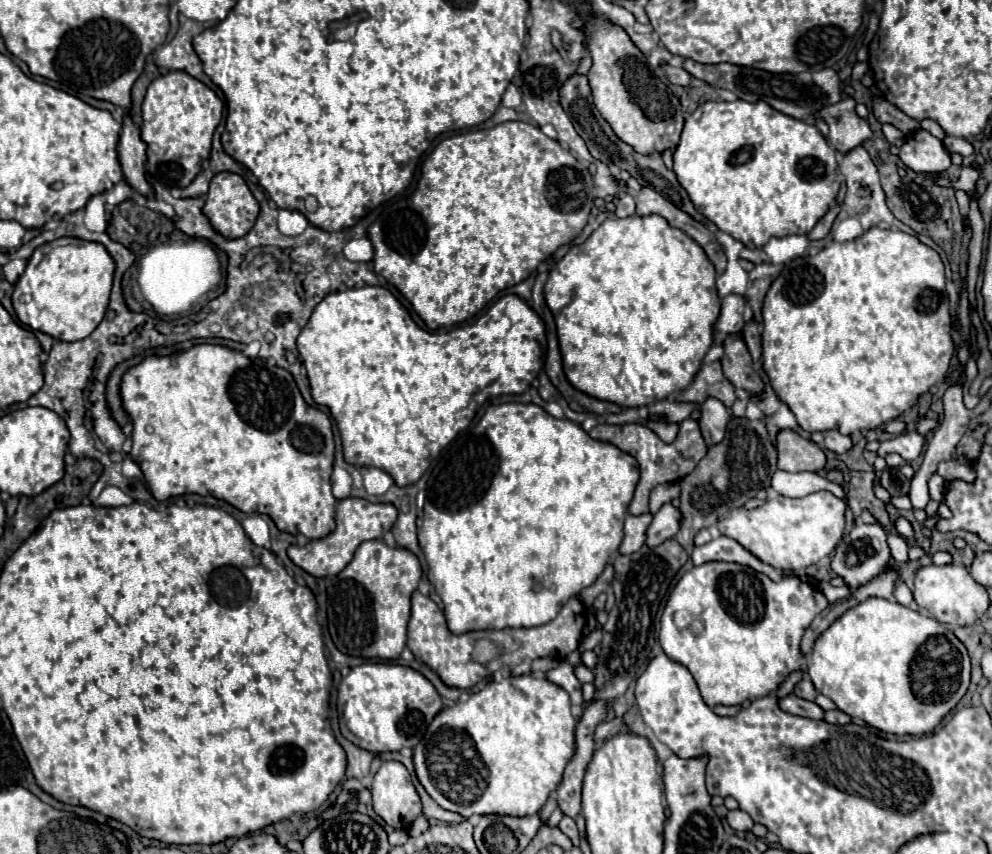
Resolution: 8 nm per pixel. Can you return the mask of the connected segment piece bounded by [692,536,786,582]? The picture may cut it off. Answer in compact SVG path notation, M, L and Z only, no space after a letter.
M716 536L712 542L708 542L704 546L696 546L692 554L694 554L694 566L700 566L704 562L712 562L712 560L722 560L722 562L736 562L736 564L750 566L756 572L766 574L774 582L780 582L786 578L786 572L776 570L776 568L760 562L746 548L742 548L736 540L726 538L726 536Z

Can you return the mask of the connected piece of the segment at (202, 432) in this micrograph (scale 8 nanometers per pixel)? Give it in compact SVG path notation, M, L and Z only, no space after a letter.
M196 344L190 350L182 350L178 354L170 356L148 356L140 364L132 366L120 382L120 398L122 398L122 408L128 414L132 422L132 450L130 456L138 462L138 466L144 472L146 484L156 500L166 500L170 496L180 496L180 494L200 494L200 496L216 496L220 500L226 500L234 508L252 514L268 514L278 530L290 532L290 534L304 534L308 540L324 538L328 532L334 528L334 510L336 510L336 498L332 496L332 484L330 484L330 474L332 474L332 464L334 464L334 436L332 436L332 424L330 418L318 410L312 408L304 402L294 376L280 368L270 364L268 360L262 358L248 358L242 352L230 350L220 344Z

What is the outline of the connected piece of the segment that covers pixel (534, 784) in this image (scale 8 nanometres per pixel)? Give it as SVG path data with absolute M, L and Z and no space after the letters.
M530 674L526 676L506 676L500 682L490 682L484 690L474 692L468 696L468 700L458 700L452 708L444 708L436 714L436 718L430 722L424 738L420 744L414 748L414 766L416 766L416 776L420 784L426 788L426 792L446 810L458 812L464 818L470 818L472 814L502 814L502 816L532 816L540 812L544 802L548 800L550 792L558 788L562 780L562 772L572 758L574 752L574 730L576 730L576 720L570 714L570 698L564 688L558 684L546 680L546 678L534 678Z

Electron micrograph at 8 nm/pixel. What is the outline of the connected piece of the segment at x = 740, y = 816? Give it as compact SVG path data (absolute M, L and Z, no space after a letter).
M730 810L728 816L726 816L726 820L728 820L728 824L734 830L750 830L754 826L752 818L746 812L742 812L742 810Z

